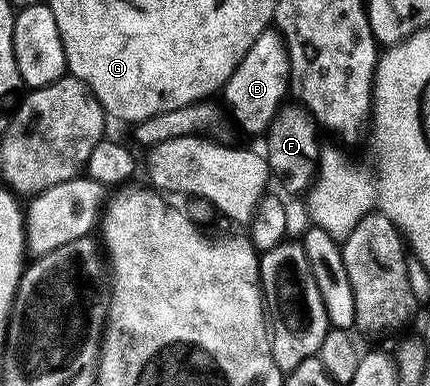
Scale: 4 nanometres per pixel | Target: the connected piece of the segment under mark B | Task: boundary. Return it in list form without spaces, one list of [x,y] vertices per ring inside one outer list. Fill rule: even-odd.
[[[269,27],[263,30],[260,38],[256,38],[256,42],[252,42],[248,54],[244,54],[240,66],[236,66],[232,78],[226,83],[224,94],[232,100],[235,114],[244,123],[251,124],[258,134],[262,134],[287,99],[286,87],[291,87],[291,84],[286,38],[281,32]]]

